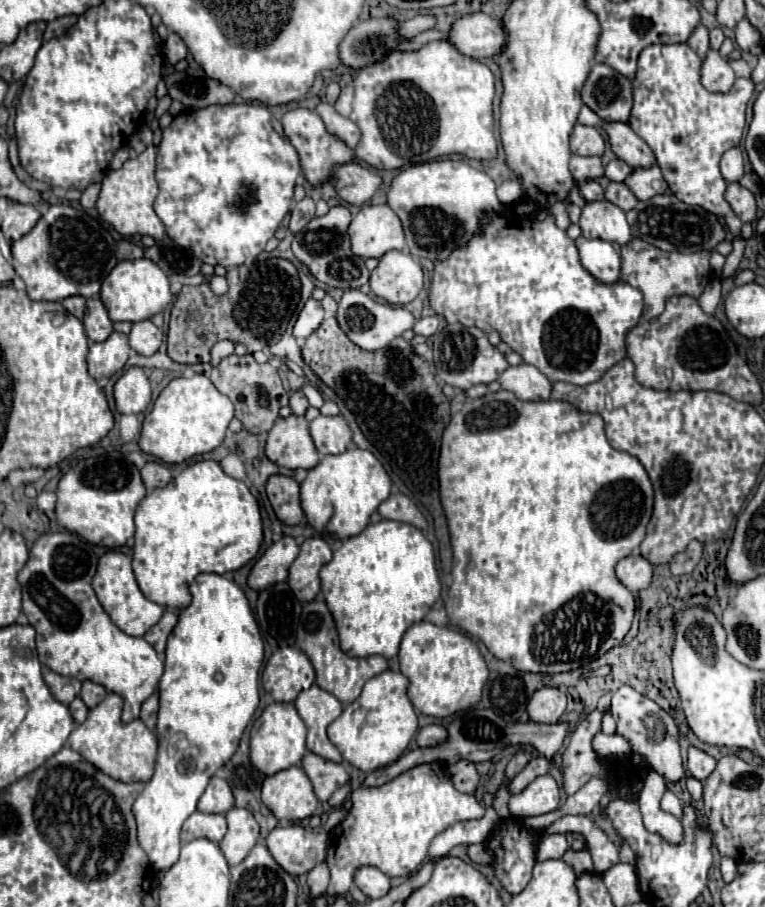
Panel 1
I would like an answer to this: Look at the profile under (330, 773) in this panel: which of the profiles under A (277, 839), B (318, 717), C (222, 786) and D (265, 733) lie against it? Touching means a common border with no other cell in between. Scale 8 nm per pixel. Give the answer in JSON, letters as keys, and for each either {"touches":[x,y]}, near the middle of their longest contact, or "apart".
{"A":"apart","B":{"touches":[325,757]},"C":"apart","D":{"touches":[302,757]}}

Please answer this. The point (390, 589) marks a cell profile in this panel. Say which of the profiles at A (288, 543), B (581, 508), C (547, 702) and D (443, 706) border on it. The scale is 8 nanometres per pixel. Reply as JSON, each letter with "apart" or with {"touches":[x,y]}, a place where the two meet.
{"A":"apart","B":{"touches":[435,602]},"C":"apart","D":{"touches":[403,636]}}

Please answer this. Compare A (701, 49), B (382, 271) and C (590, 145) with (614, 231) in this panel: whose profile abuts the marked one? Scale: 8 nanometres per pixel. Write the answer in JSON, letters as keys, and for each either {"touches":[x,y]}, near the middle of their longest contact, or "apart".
{"A":"apart","B":"apart","C":"apart"}

